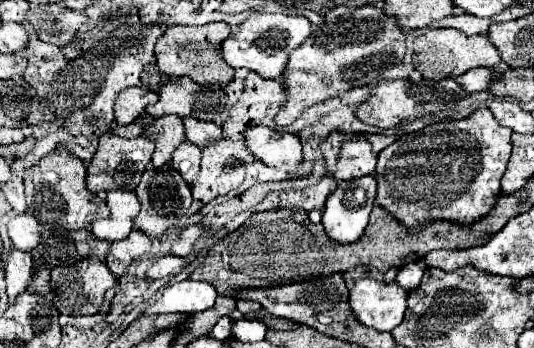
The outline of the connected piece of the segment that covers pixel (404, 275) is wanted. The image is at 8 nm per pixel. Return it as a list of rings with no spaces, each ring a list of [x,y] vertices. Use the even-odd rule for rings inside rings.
[[[417,259],[402,266],[398,275],[396,275],[396,283],[406,289],[406,291],[414,291],[420,281],[422,281],[422,275],[427,270],[427,266],[423,259]]]

